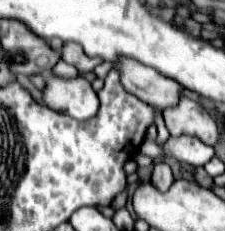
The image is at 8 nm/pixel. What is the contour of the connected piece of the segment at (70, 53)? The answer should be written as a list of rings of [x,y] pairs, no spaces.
[[[67,42],[67,44],[63,46],[61,58],[63,58],[65,62],[73,64],[81,74],[91,72],[97,64],[101,64],[99,56],[97,56],[97,58],[89,58],[89,56],[83,52],[83,48],[81,48],[79,44],[75,44],[75,42]]]

